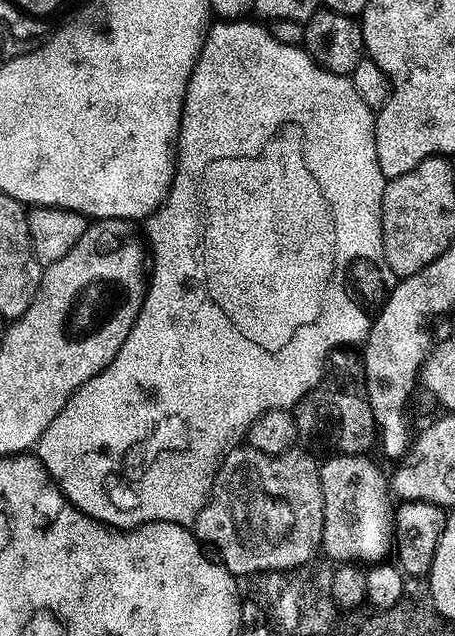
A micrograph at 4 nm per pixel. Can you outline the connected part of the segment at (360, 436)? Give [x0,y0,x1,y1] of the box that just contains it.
[293,388,377,455]

